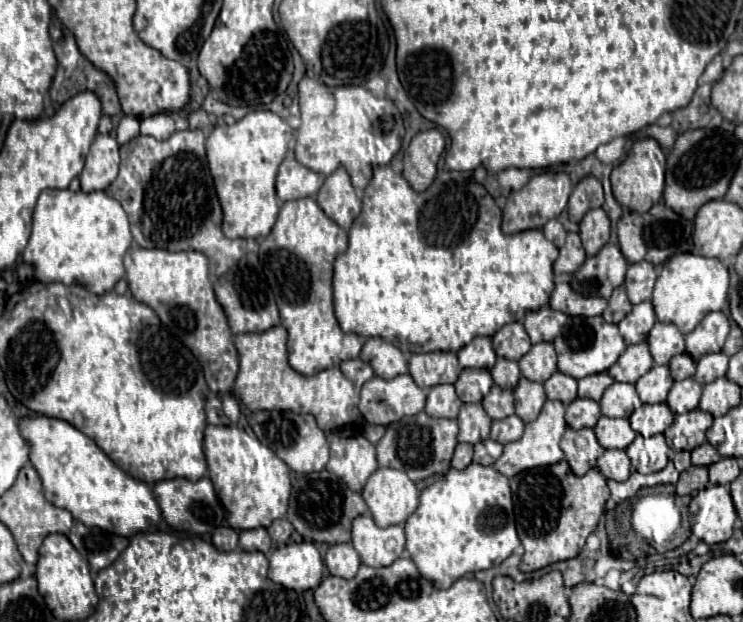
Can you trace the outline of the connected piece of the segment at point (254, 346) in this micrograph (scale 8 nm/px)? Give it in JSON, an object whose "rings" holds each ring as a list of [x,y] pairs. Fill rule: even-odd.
{"rings":[[[274,326],[258,334],[234,336],[234,344],[240,356],[240,372],[234,384],[234,392],[242,400],[242,404],[252,412],[292,410],[298,414],[312,414],[324,432],[354,422],[360,400],[354,384],[340,372],[340,368],[330,368],[330,374],[318,374],[316,378],[298,374],[288,364],[286,342],[288,332],[284,326]]]}

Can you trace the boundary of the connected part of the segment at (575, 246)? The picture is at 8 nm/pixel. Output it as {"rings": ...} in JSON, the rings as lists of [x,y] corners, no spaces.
{"rings":[[[568,232],[566,244],[560,248],[560,256],[554,262],[554,274],[574,274],[584,260],[586,260],[586,252],[582,248],[580,236]]]}

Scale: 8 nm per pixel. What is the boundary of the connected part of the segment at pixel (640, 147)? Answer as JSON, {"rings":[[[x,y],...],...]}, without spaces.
{"rings":[[[652,138],[636,140],[632,150],[628,152],[626,160],[620,162],[612,170],[612,176],[610,176],[614,198],[618,200],[618,204],[622,204],[622,206],[626,206],[626,208],[630,208],[634,212],[648,212],[662,198],[664,166],[666,166],[666,158],[664,158],[664,152],[660,150],[656,140],[652,140]]]}

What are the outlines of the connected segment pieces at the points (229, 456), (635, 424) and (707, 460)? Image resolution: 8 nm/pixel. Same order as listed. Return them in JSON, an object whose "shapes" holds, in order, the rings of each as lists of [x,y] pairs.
{"shapes":[[[[206,426],[204,454],[210,480],[226,508],[226,520],[234,530],[268,528],[276,518],[284,518],[290,498],[290,468],[270,448],[248,436],[238,426]]],[[[642,404],[632,416],[630,424],[634,432],[642,434],[644,438],[650,438],[654,434],[664,432],[674,422],[674,414],[668,408],[668,404]]],[[[704,442],[702,446],[694,448],[691,452],[691,462],[696,466],[710,466],[710,464],[714,464],[714,462],[718,462],[718,460],[722,460],[722,456],[720,456],[718,450],[716,450],[712,444],[708,444],[708,442]]]]}

